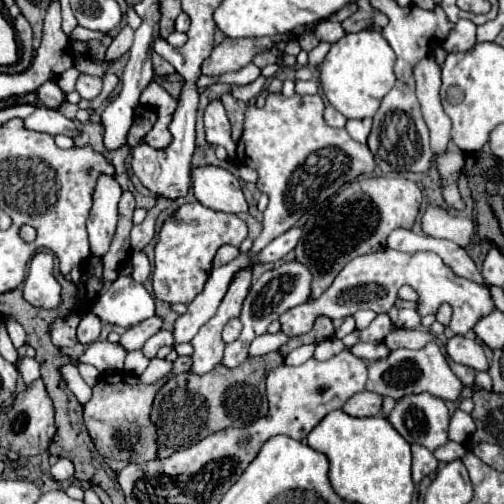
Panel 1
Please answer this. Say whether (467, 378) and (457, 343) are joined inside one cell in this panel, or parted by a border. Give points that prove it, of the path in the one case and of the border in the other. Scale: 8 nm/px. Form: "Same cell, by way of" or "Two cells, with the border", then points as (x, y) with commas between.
Two cells, with the border (448, 357), (450, 357), (454, 362), (457, 362), (458, 364), (463, 364), (469, 366), (470, 368), (473, 368), (475, 371)

